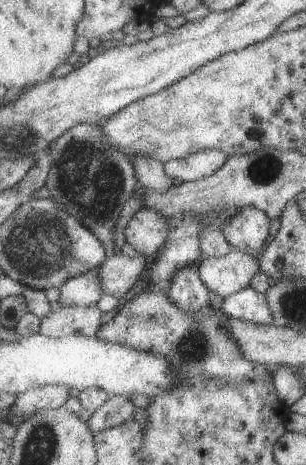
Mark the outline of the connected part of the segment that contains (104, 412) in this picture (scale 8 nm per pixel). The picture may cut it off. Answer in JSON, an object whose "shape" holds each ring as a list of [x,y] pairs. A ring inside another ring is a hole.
{"shape":[[[114,395],[108,399],[98,410],[95,410],[88,424],[94,434],[98,434],[106,429],[111,429],[121,425],[123,422],[134,420],[136,410],[132,398],[126,395]]]}

